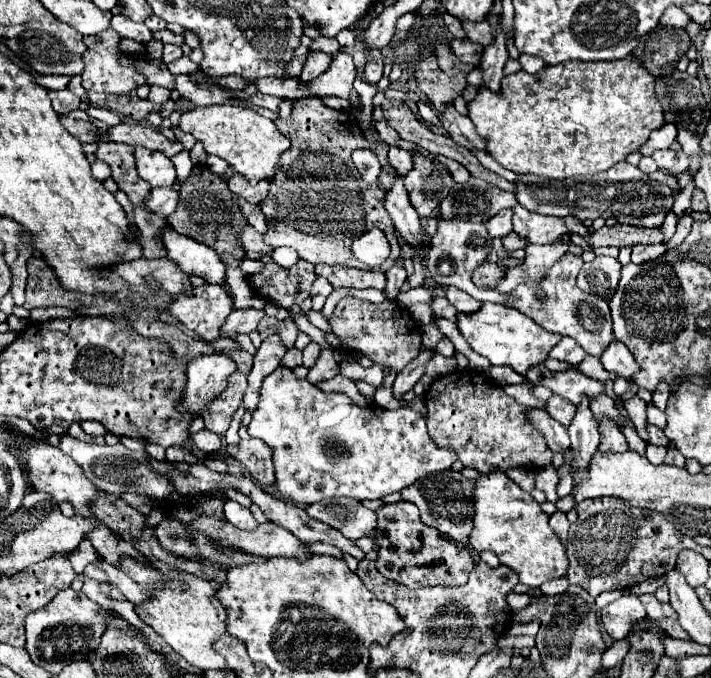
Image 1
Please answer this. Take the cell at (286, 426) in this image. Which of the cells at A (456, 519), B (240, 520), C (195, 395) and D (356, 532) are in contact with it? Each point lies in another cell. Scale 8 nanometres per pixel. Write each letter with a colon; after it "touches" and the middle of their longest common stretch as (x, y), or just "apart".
A: touches (424, 477)
B: apart
C: apart
D: touches (334, 496)

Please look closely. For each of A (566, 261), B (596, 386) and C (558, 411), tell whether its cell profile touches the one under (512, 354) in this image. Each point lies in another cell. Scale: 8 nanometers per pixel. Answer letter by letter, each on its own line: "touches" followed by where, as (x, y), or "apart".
A: touches (532, 320)
B: touches (531, 368)
C: apart

